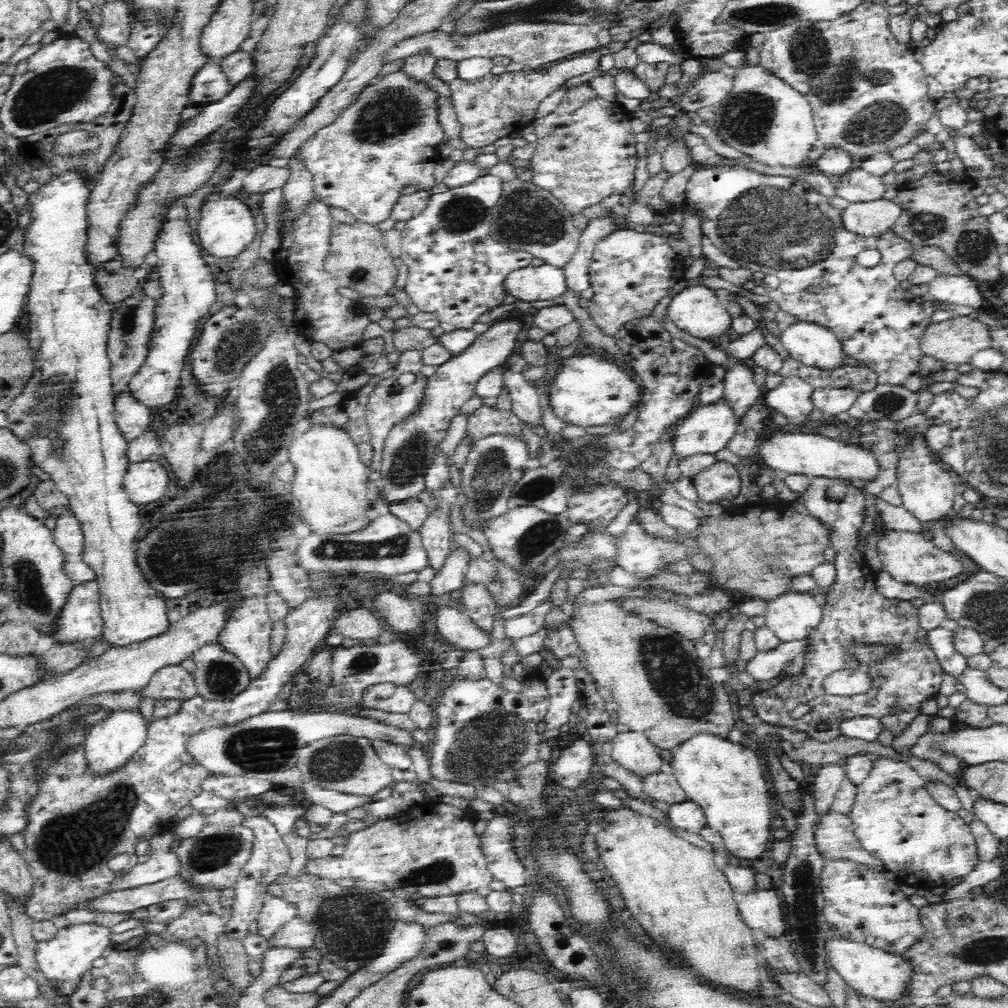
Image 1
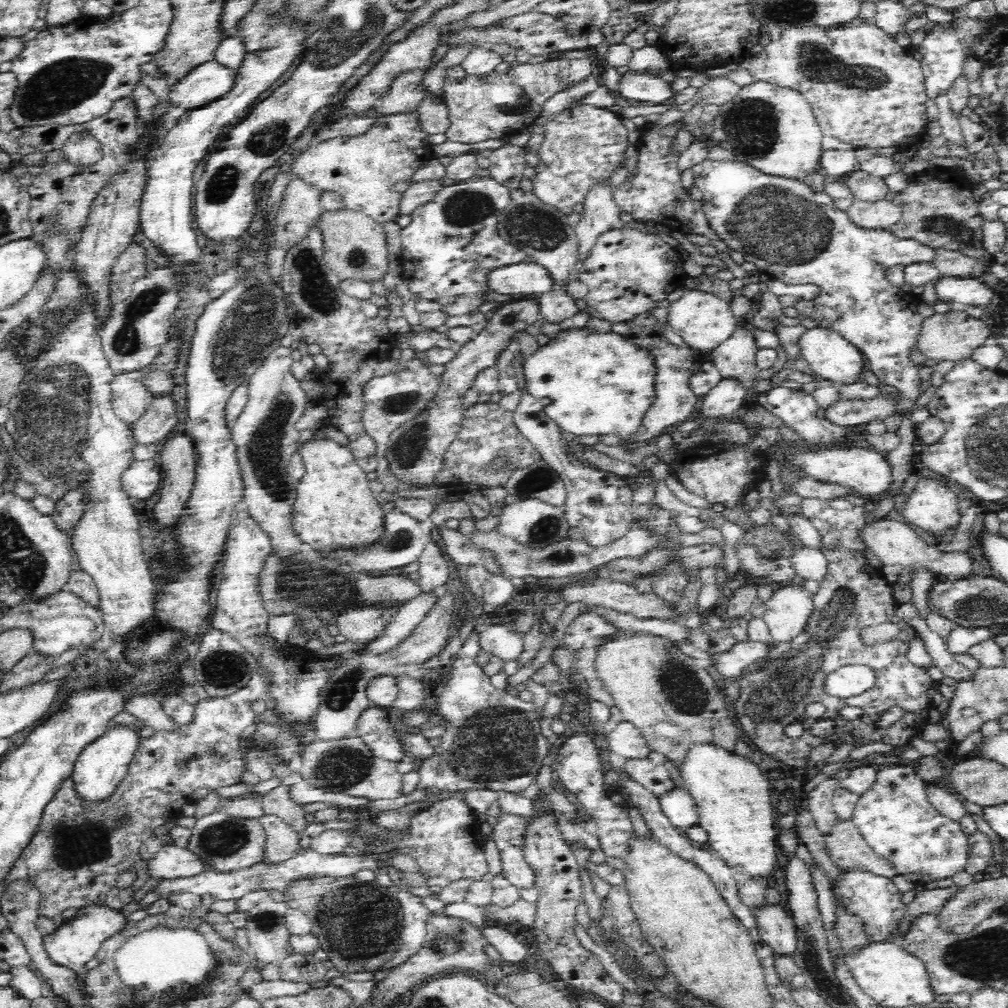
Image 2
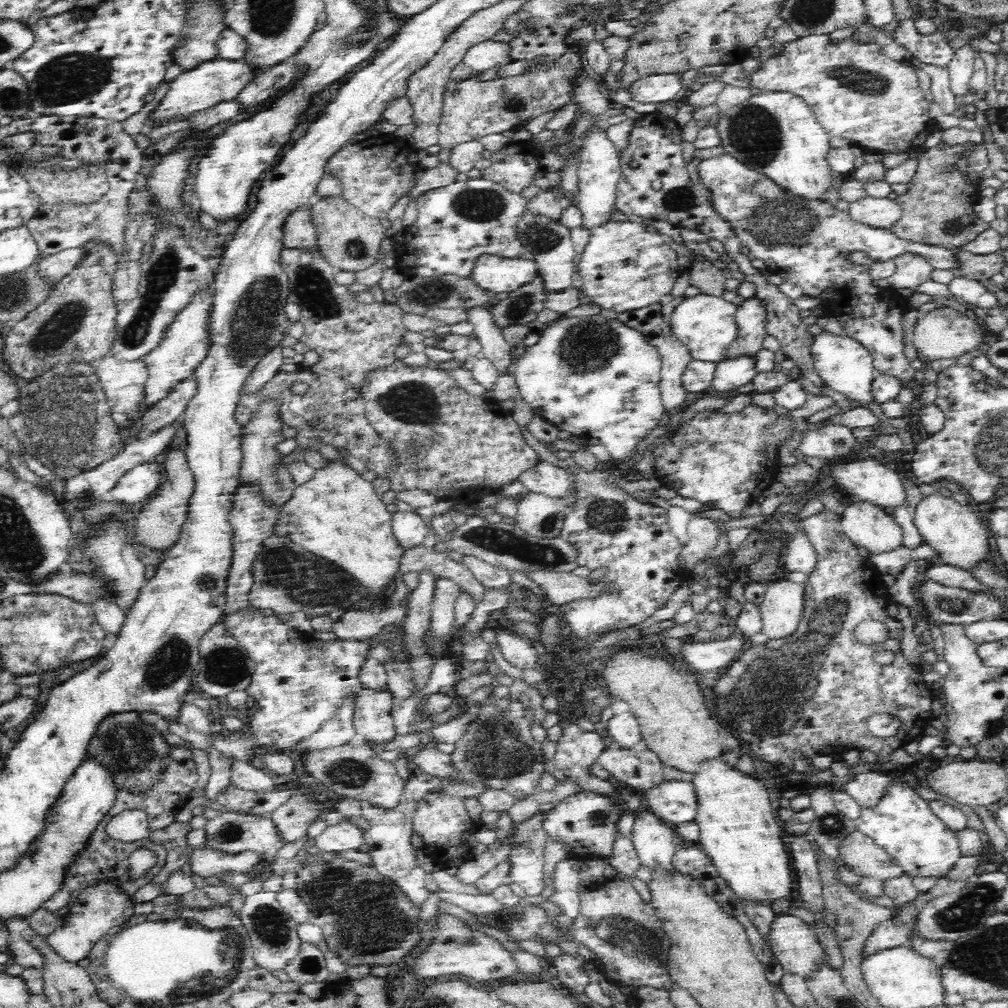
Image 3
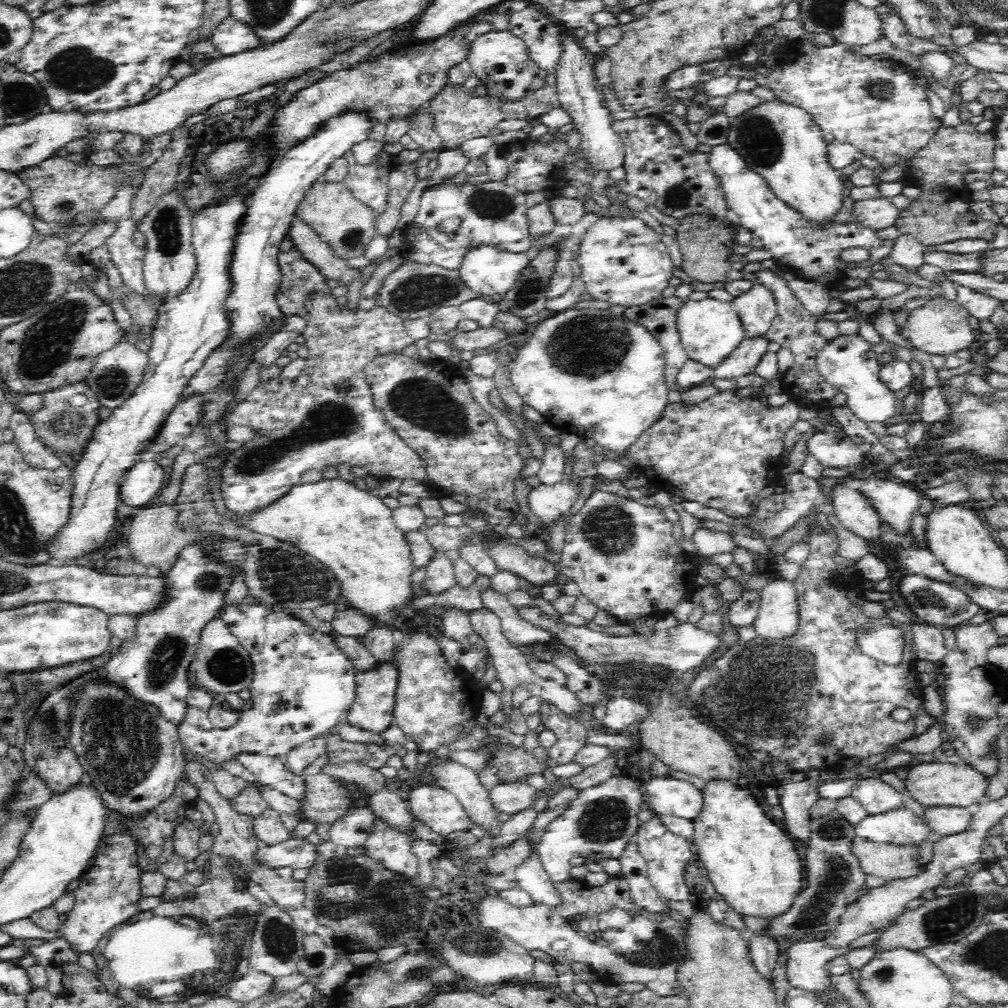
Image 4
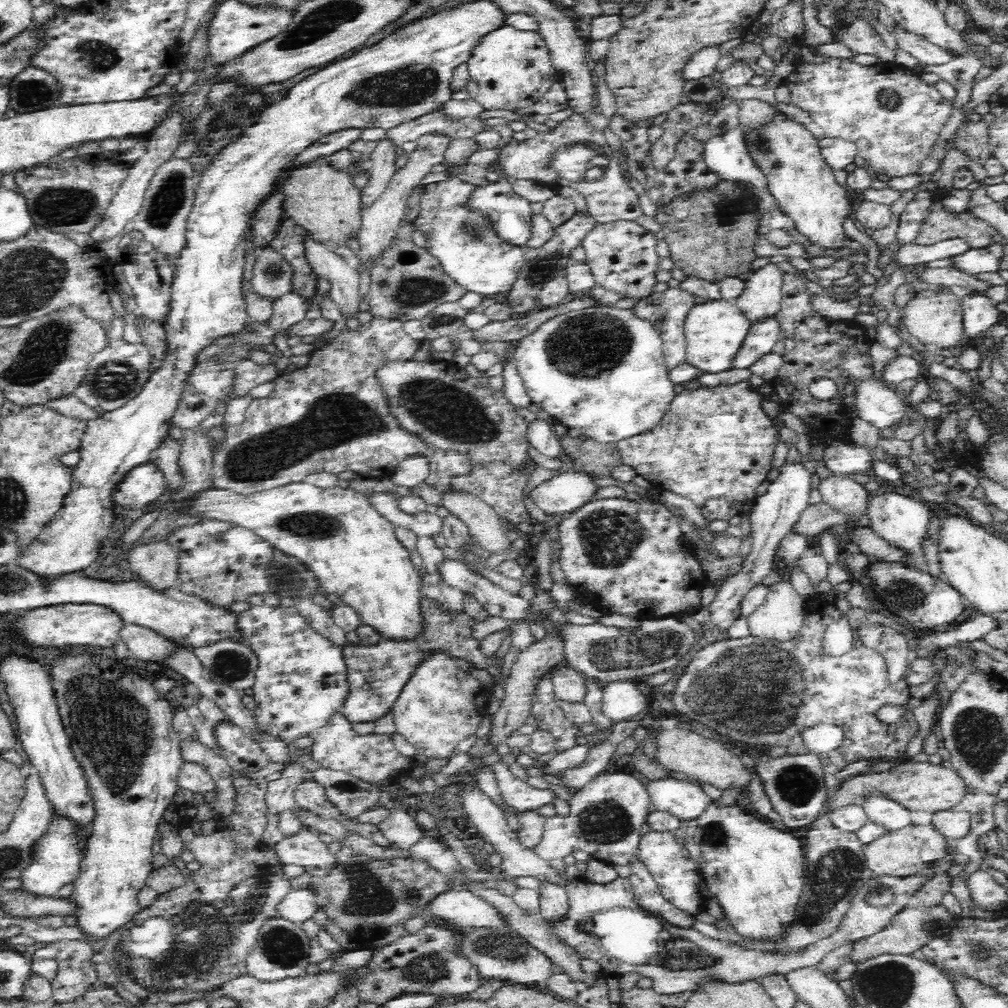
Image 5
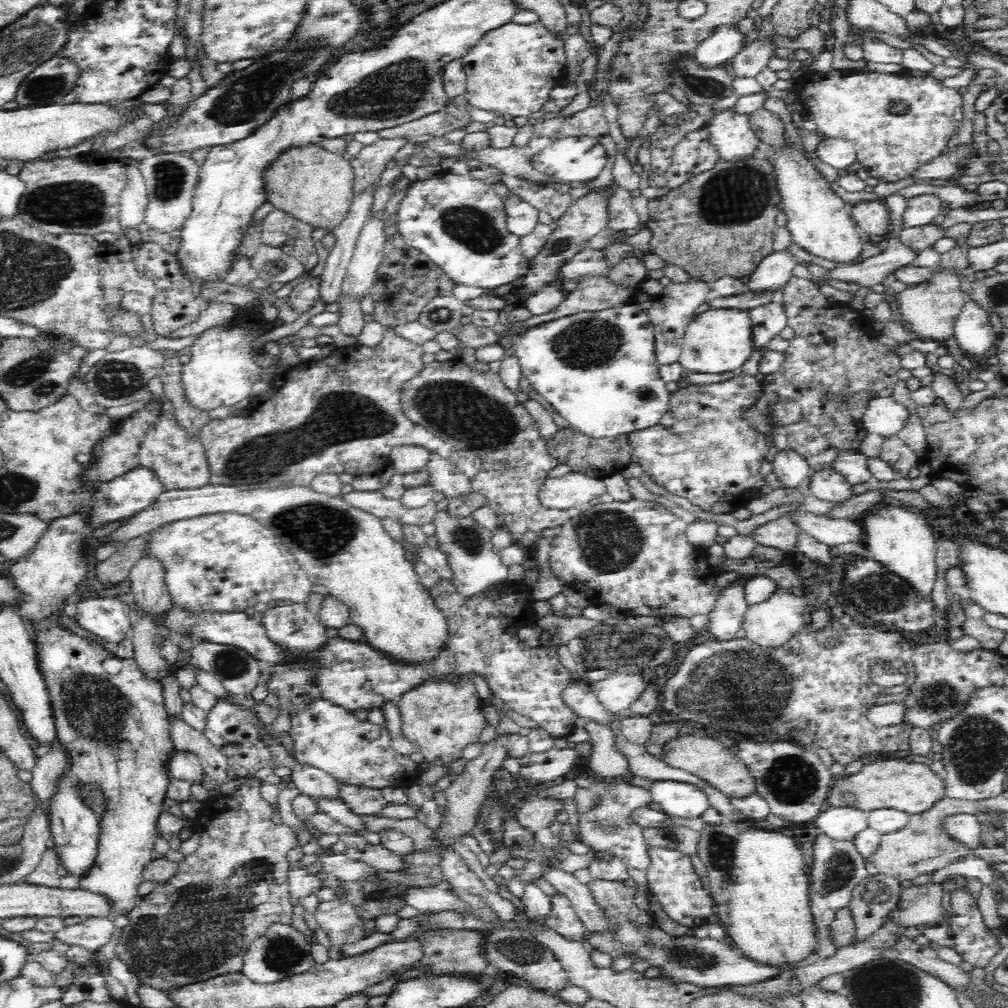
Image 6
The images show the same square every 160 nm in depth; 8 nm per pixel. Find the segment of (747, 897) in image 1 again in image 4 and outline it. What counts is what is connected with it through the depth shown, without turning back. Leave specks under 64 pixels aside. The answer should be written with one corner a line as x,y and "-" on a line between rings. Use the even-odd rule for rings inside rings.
885,928
874,930
870,933
859,936
848,946
840,948
832,947
832,945
828,944
828,941
824,938
818,939
818,937
802,937
801,939
794,939
791,941
790,946
785,948
789,984
795,988
802,988
803,990
814,992
825,991
827,988
832,988
829,976
827,975
827,970
825,969
826,964
834,960
836,956
843,956
846,954
847,950
860,948
862,946
872,946
874,940
876,940
883,931
885,931

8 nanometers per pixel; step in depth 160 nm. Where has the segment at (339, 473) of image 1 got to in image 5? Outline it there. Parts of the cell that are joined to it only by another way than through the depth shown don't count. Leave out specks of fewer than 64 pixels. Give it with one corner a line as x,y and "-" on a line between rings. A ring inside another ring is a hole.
295,482
294,484
286,484
286,486
280,488
273,488
266,492
254,492
250,496
242,496
238,494
232,494
224,489
212,488
204,494
200,494
192,505
189,505
186,509
192,511
194,515
204,515
212,520
219,520
222,522
229,522
236,526
241,526
250,532
253,532
256,536
263,538
266,542
269,542
272,547
276,547
290,556
300,559
300,561
310,565
310,569
318,575
318,581
320,581
321,592
330,594
336,594
341,598
342,603
351,606
359,615
362,624
374,627
380,635
388,637
388,639
410,639
421,629
421,610
420,603
423,596
421,592
421,580
422,571
417,571
412,565
410,560
410,551
398,540
396,536
396,529
394,523
391,520
386,519
381,513
377,512
377,509
371,504
369,500
369,493
358,492
355,489
340,488
339,485
330,488
320,488
315,484
308,484
307,482

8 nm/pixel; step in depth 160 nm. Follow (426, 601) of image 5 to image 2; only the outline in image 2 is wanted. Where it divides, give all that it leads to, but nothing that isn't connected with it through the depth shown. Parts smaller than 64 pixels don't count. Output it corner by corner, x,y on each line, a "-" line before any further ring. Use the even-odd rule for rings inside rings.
369,707
357,721
354,736
358,736
372,751
376,758
390,764
404,762
408,754
400,745
387,710

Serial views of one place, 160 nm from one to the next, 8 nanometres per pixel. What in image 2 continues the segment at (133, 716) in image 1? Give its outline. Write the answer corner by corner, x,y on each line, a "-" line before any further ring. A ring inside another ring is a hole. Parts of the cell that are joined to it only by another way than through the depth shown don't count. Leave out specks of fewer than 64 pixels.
139,724
109,726
102,736
82,750
77,756
71,775
80,796
99,801
106,798
120,784
129,772
133,756
143,740
140,735
142,729
143,726
139,726

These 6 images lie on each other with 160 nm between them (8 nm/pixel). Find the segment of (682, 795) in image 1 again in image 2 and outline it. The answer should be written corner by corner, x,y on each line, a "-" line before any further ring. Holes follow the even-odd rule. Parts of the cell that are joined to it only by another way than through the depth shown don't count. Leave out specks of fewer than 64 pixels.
650,758
647,760
628,760
625,770
632,779
640,782
644,788
657,797
670,794
677,788
670,776
670,772
662,764
654,764

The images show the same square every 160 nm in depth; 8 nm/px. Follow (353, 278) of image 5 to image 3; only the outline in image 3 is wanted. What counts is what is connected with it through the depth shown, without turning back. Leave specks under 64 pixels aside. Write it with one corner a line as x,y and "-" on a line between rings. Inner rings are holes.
310,204
298,206
286,218
282,228
284,249
318,247
317,229
312,223
312,207

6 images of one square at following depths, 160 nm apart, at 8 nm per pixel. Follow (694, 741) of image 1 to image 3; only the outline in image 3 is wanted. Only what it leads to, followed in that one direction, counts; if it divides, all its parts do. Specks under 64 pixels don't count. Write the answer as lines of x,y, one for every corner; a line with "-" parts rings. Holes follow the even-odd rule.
717,758
700,762
690,782
697,796
695,821
700,827
700,839
695,844
708,853
711,864
718,867
720,877
728,881
734,894
743,901
762,901
768,904
777,899
790,900
792,870
788,852
784,847
786,838
778,825
777,811
770,804
770,796
764,782
746,772
740,772
735,766
730,766

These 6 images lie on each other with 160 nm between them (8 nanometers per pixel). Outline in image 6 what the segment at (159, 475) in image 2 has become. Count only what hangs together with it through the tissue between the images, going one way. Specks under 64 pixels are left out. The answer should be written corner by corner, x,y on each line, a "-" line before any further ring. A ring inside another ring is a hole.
146,467
134,468
110,480
109,483
102,484
100,490
92,494
93,500
89,508
90,523
93,524
93,528
114,526
152,507
164,491
163,482
154,470

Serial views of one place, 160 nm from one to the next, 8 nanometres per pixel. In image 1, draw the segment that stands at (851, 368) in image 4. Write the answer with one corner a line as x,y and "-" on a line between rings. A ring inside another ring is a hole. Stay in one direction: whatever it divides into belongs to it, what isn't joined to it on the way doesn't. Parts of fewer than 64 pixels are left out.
798,320
780,329
779,340
792,358
807,366
836,368
846,358
836,335
822,325

